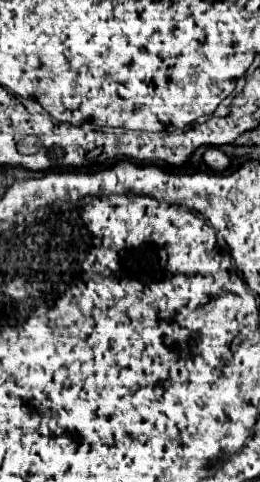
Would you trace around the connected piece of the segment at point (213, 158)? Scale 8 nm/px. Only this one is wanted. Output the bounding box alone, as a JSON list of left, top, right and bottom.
[204,147,230,173]

